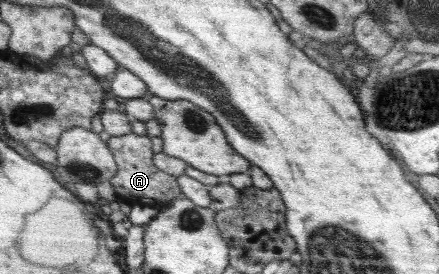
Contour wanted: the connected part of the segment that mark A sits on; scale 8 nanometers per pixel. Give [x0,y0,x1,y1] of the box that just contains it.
[109,133,182,207]

